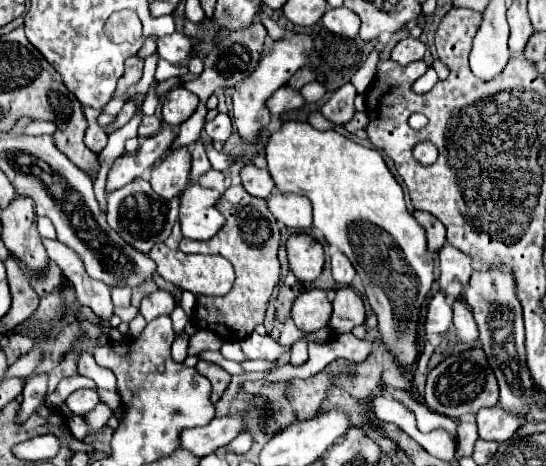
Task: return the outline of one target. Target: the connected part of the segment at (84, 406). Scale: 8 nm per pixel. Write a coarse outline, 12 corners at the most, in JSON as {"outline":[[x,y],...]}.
{"outline":[[78,389],[66,399],[74,415],[90,413],[98,403],[96,391]]}

